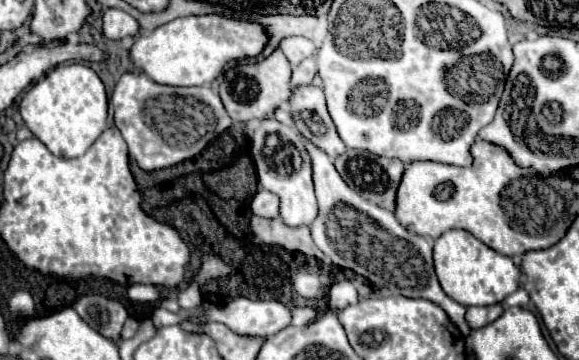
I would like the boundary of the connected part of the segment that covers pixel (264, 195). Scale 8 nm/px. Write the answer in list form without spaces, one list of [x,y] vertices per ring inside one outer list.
[[[259,190],[251,202],[251,210],[257,216],[267,216],[267,218],[277,218],[279,216],[279,198],[269,192],[269,190]]]

